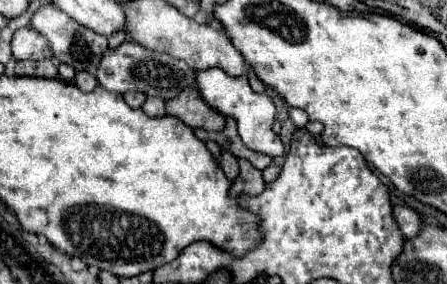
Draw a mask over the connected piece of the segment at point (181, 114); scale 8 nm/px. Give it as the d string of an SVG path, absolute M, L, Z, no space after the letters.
M195 87L183 89L177 97L169 99L165 103L165 109L169 115L179 117L183 123L187 123L193 129L205 129L205 131L221 131L225 125L225 117L211 109L199 95Z

